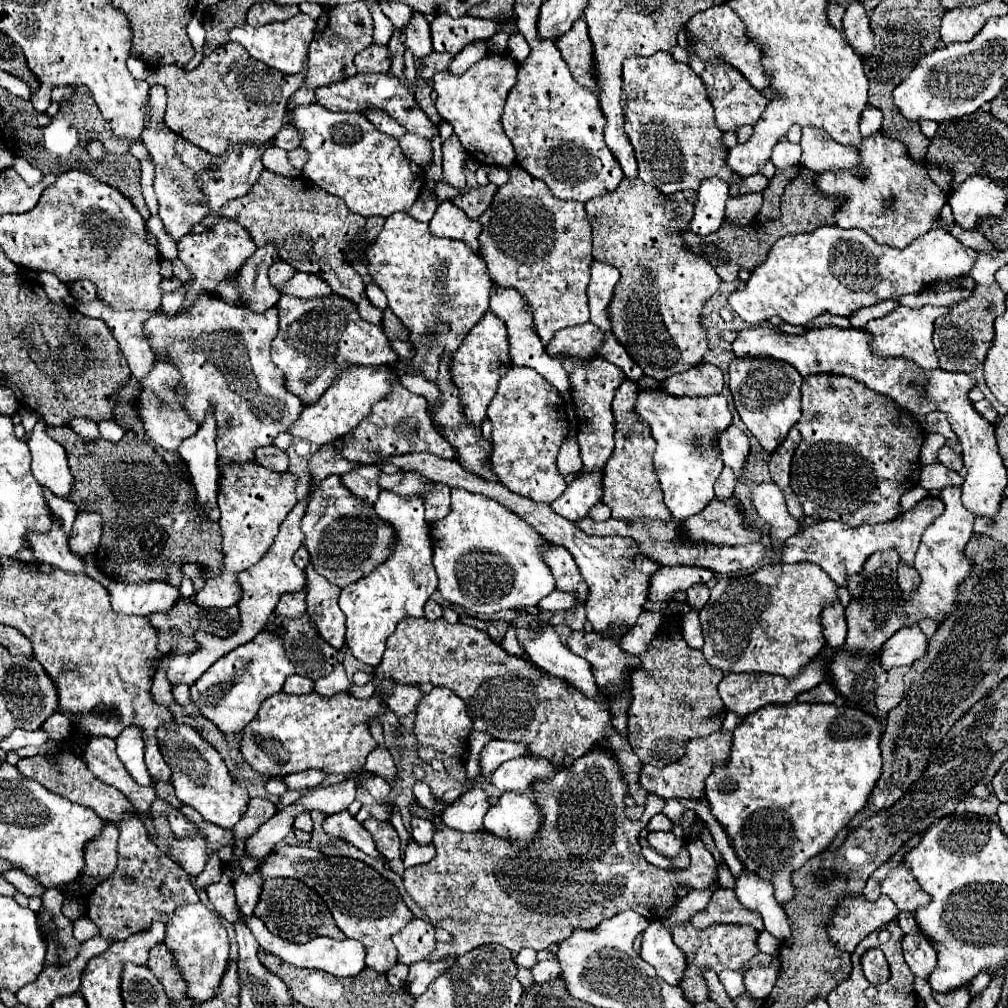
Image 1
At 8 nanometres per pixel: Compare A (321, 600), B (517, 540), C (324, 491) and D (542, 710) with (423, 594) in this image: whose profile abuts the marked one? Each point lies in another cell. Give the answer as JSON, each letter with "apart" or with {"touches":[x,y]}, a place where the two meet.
{"A":{"touches":[345,618]},"B":{"touches":[432,557]},"C":{"touches":[384,559]},"D":{"touches":[393,632]}}

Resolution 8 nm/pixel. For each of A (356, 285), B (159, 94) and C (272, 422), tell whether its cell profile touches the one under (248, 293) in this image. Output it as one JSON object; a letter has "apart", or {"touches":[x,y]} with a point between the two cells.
{"A":{"touches":[272,244]},"B":"apart","C":{"touches":[222,299]}}

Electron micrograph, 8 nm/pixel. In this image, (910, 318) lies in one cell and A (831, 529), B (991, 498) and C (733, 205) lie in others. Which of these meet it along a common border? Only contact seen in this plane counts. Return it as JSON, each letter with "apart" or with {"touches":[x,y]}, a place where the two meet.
{"A":"apart","B":{"touches":[894,356]},"C":"apart"}

